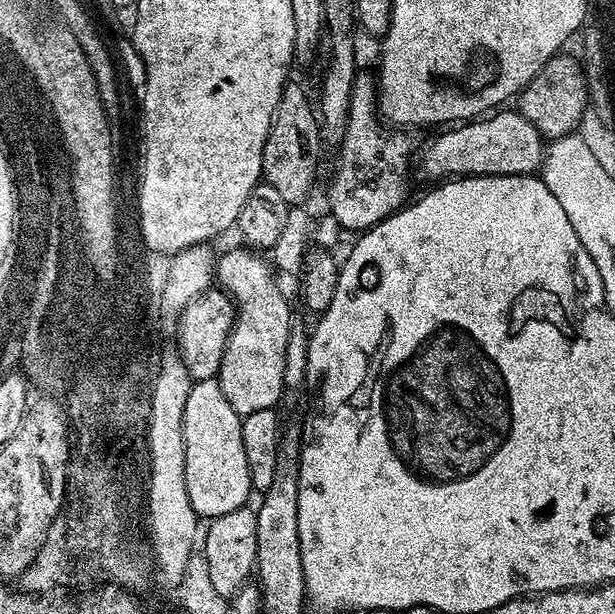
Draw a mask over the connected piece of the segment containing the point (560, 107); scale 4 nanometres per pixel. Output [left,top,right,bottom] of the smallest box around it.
[519,53,589,140]

